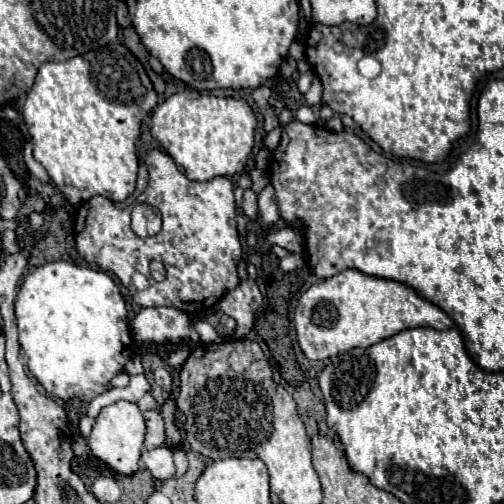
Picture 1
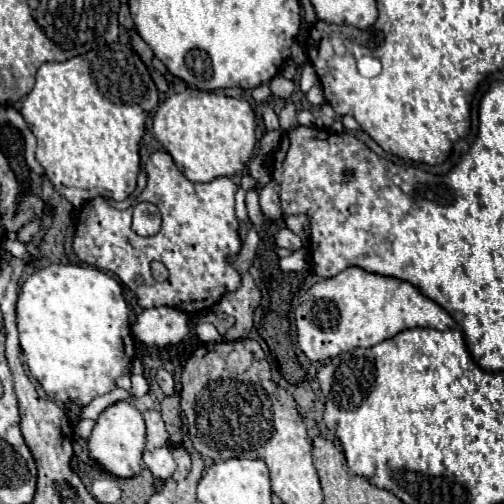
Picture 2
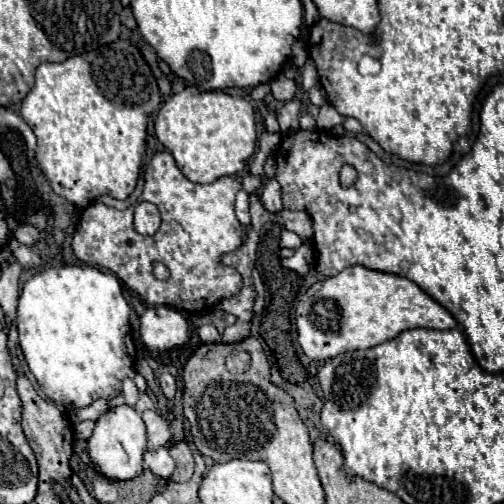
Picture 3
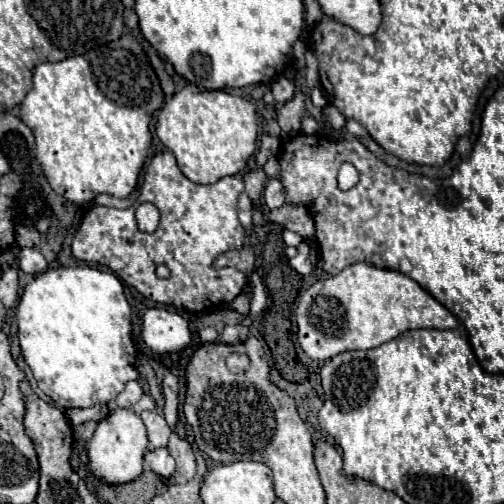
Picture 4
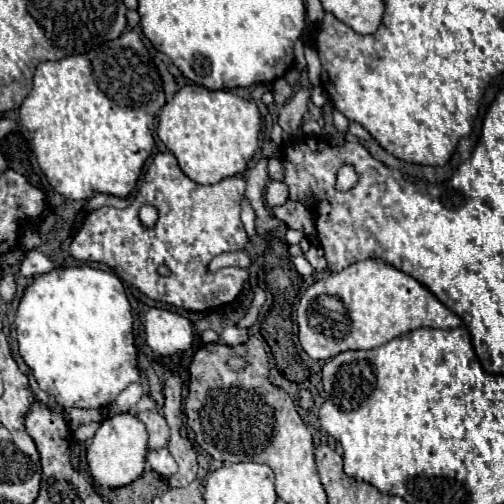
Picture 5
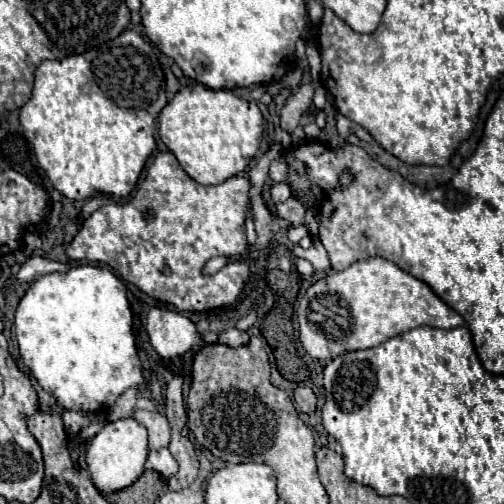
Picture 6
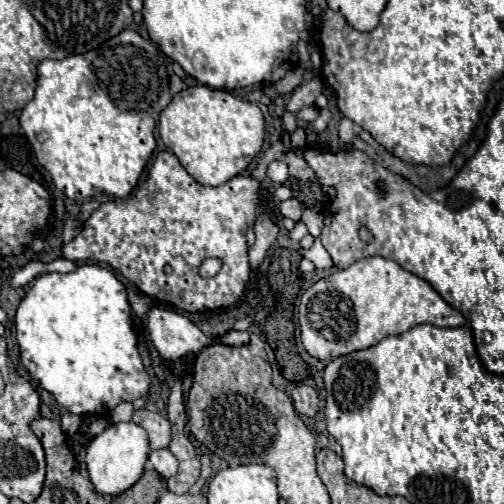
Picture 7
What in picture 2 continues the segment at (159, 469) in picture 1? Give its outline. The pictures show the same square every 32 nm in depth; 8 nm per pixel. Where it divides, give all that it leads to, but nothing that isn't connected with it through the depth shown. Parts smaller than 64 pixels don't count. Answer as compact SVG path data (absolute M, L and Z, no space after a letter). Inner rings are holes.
M168 446L150 450L150 452L144 450L142 462L154 474L154 478L160 478L160 480L170 478L174 474L174 470L176 470L176 464L174 464L174 458L172 458L172 450Z

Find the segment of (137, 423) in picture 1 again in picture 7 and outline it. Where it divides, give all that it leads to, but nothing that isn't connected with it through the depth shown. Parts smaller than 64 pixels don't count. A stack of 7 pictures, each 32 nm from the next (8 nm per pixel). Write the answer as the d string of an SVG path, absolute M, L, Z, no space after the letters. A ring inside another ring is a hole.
M116 422L104 428L102 434L98 434L88 450L86 450L86 464L90 482L94 484L96 492L102 496L116 496L124 490L128 490L144 472L144 462L148 460L148 434L142 426L136 422Z

